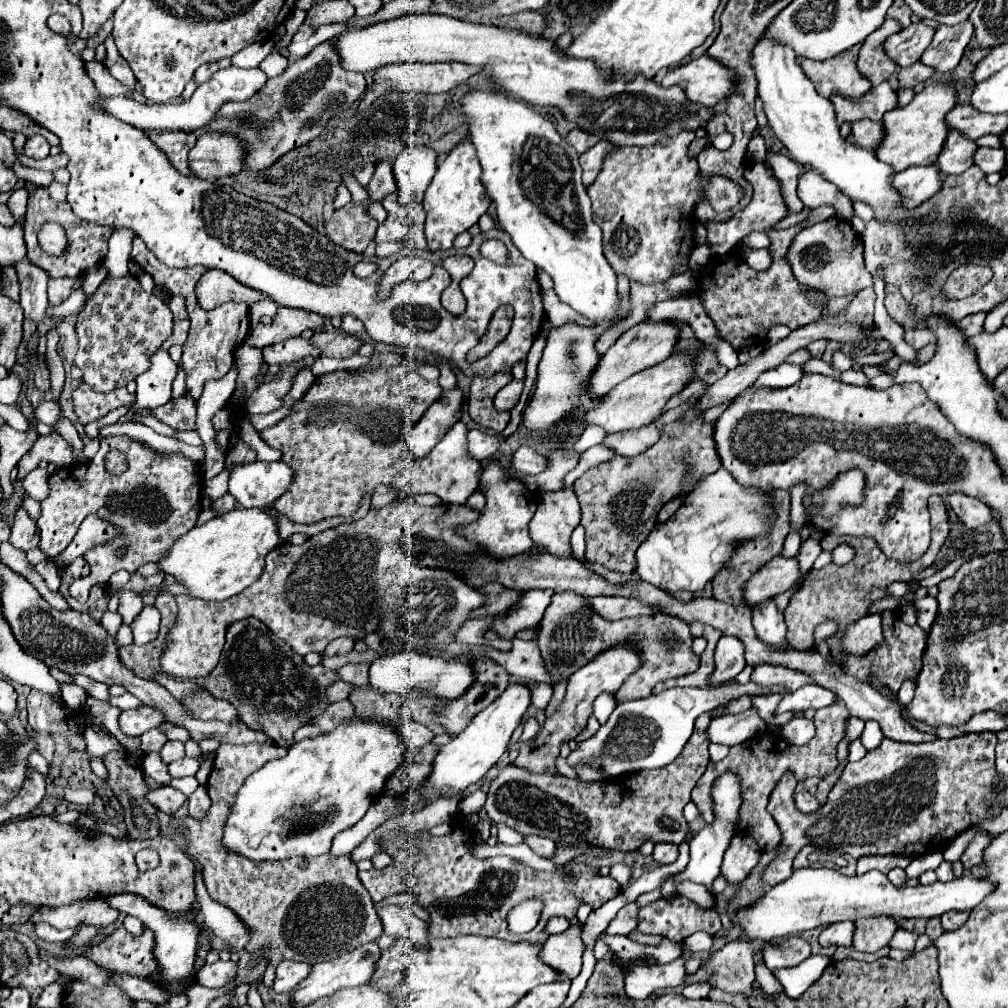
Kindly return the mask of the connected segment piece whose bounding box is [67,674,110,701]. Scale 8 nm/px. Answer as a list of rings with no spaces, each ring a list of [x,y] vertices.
[[[67,674],[74,682],[83,687],[88,696],[99,700],[107,701],[110,698],[109,686],[107,684],[96,682],[84,675],[76,674],[74,676]]]

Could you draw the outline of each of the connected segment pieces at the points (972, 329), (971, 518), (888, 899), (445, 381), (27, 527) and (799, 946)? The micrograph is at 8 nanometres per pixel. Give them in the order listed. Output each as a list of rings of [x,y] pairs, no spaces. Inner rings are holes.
[[[986,312],[972,314],[972,316],[966,316],[966,318],[962,318],[960,322],[956,322],[956,326],[960,326],[960,330],[964,330],[964,336],[968,338],[968,336],[972,336],[972,334],[980,334],[980,332],[982,332],[984,318],[986,318]]]
[[[950,494],[948,506],[958,516],[958,520],[970,530],[976,530],[992,520],[992,510],[982,500],[970,498],[966,494]]]
[[[800,868],[800,870],[794,870],[790,878],[776,884],[758,904],[746,910],[740,910],[738,918],[750,938],[768,942],[770,938],[776,938],[776,936],[802,934],[806,930],[828,926],[840,920],[876,918],[876,916],[892,916],[896,920],[898,918],[934,918],[934,916],[942,916],[948,910],[972,910],[994,888],[996,884],[992,880],[976,878],[972,874],[964,874],[948,882],[936,880],[928,886],[894,888],[886,878],[886,874],[878,870],[848,878],[828,868]]]
[[[436,362],[436,366],[438,366],[438,370],[440,370],[440,386],[444,388],[444,390],[448,390],[448,388],[454,388],[456,386],[456,374],[454,374],[454,370],[450,368],[450,364],[446,364],[446,362]]]
[[[22,506],[16,512],[16,520],[14,520],[12,534],[10,534],[8,542],[12,546],[16,546],[16,548],[22,548],[22,550],[36,548],[36,544],[38,544],[38,528],[36,528],[36,522],[26,514],[26,510]]]
[[[786,938],[772,948],[764,948],[764,962],[772,968],[788,968],[798,966],[802,960],[810,956],[810,944],[804,938]]]

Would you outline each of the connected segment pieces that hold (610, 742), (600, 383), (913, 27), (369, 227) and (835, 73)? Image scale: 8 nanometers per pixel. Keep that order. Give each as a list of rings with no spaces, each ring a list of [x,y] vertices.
[[[730,682],[720,688],[668,688],[660,694],[650,694],[648,698],[628,700],[614,708],[608,722],[586,742],[580,742],[580,748],[570,752],[568,764],[574,768],[578,762],[586,760],[598,772],[608,776],[620,776],[636,770],[662,768],[674,762],[688,738],[694,732],[694,720],[702,712],[712,712],[722,704],[728,704],[744,694],[762,696],[762,694],[784,694],[784,686],[762,688],[756,682],[736,684]]]
[[[642,322],[642,324],[632,326],[628,332],[624,332],[614,342],[614,346],[608,348],[608,352],[596,364],[596,370],[594,370],[592,378],[588,378],[588,394],[590,394],[590,398],[602,398],[616,384],[626,380],[628,376],[632,376],[632,374],[636,374],[640,370],[646,370],[650,366],[660,364],[664,358],[668,358],[672,354],[678,334],[680,334],[680,330],[676,326],[672,326],[672,324],[666,324],[666,322],[658,322],[658,324]]]
[[[910,24],[902,32],[892,34],[886,40],[884,50],[898,66],[902,68],[912,66],[914,62],[920,60],[922,52],[928,48],[928,44],[932,42],[932,36],[934,36],[934,30],[928,28],[926,24]]]
[[[350,202],[334,212],[334,218],[326,222],[328,238],[352,252],[364,252],[376,236],[378,222],[368,214],[366,204]]]
[[[860,44],[830,60],[820,60],[820,62],[802,58],[800,66],[814,84],[816,92],[820,92],[824,98],[830,98],[834,90],[838,90],[848,98],[860,98],[872,88],[872,84],[856,68],[858,50]]]

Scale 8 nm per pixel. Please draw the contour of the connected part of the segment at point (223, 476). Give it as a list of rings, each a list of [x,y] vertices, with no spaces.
[[[224,468],[216,478],[210,478],[210,480],[204,482],[204,492],[212,500],[216,500],[216,498],[220,498],[222,494],[228,492],[228,470],[232,470],[232,468]]]

